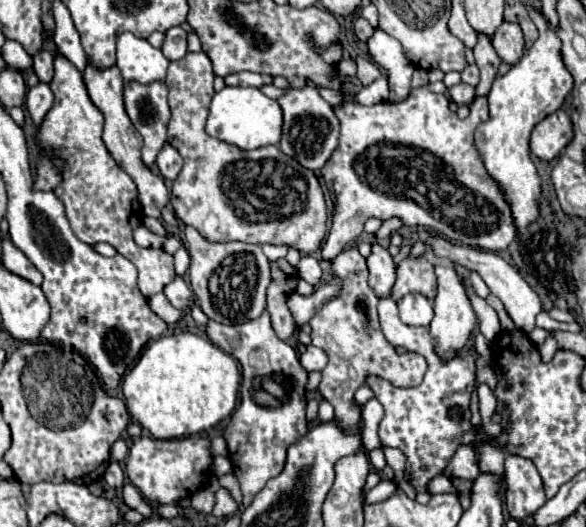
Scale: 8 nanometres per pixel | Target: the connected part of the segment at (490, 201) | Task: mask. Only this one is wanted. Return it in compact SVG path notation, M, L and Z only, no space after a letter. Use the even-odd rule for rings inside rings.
M426 86L414 88L406 100L396 104L378 102L372 106L362 106L354 100L352 94L344 94L344 100L334 108L334 114L340 120L340 140L330 160L320 170L320 176L328 182L328 190L334 202L332 228L322 246L324 260L334 258L334 254L340 254L346 244L354 242L362 234L364 222L372 216L380 220L398 216L406 226L428 226L434 232L448 236L452 242L462 242L482 250L504 250L516 238L516 224L510 202L502 194L498 182L486 172L474 142L476 128L490 118L486 98L476 98L472 102L470 116L464 120L448 108L448 98L444 94L434 94ZM420 186L422 200L416 200Z

